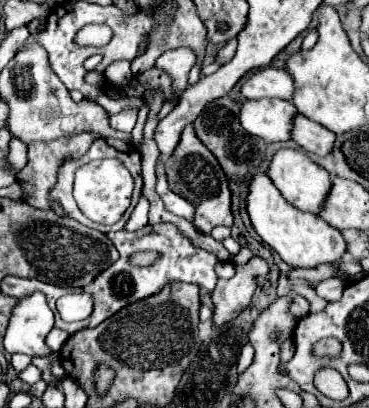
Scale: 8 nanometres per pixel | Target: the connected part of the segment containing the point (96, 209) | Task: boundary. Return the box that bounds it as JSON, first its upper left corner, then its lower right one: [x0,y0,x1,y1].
[74,160,134,224]

